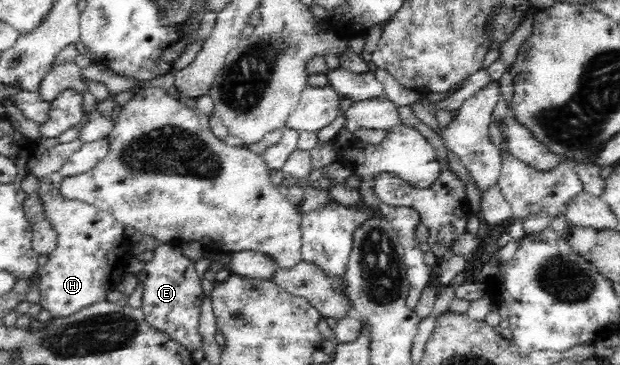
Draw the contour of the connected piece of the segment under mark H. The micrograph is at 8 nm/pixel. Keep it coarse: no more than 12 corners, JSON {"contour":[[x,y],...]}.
{"contour":[[107,138],[40,179],[55,248],[37,269],[39,304],[68,317],[106,300],[132,239],[112,214],[61,193],[96,168]]}

